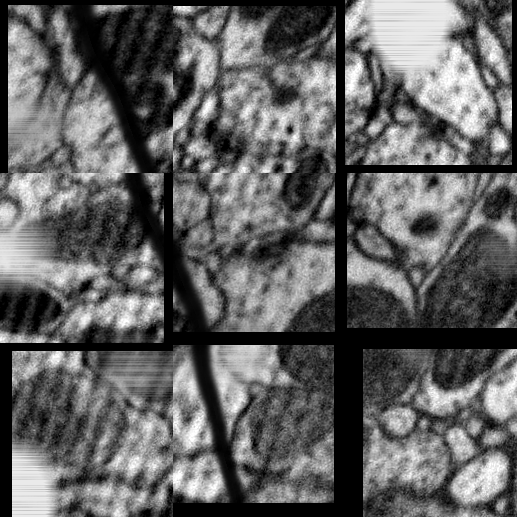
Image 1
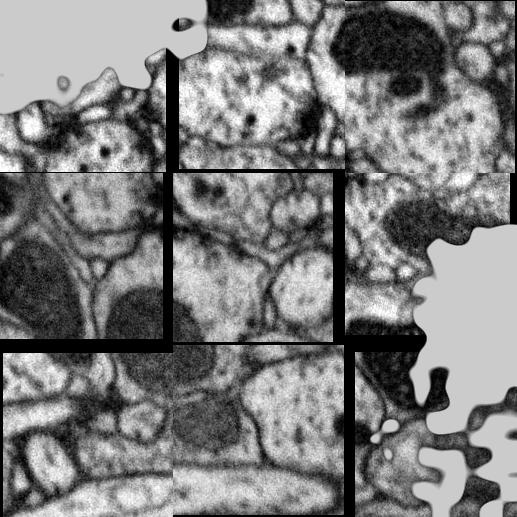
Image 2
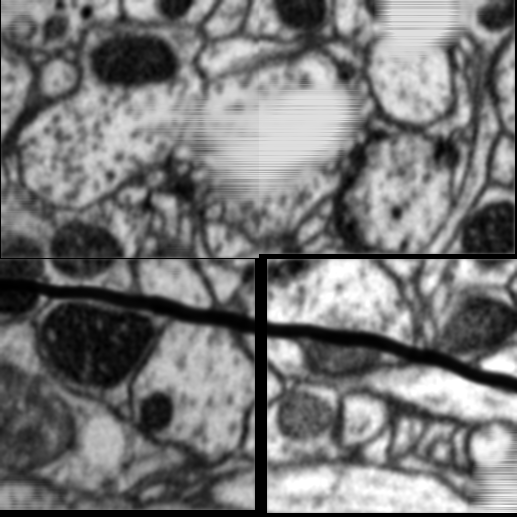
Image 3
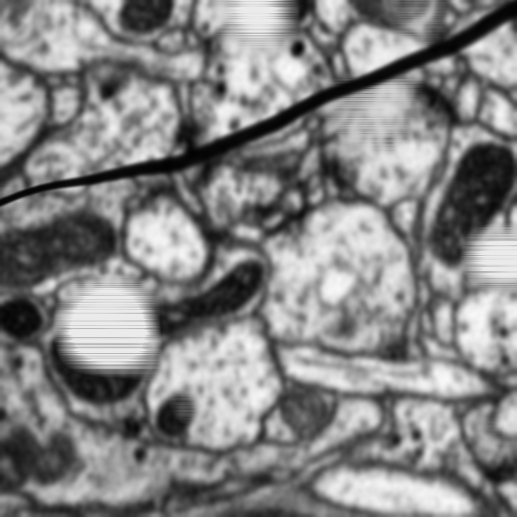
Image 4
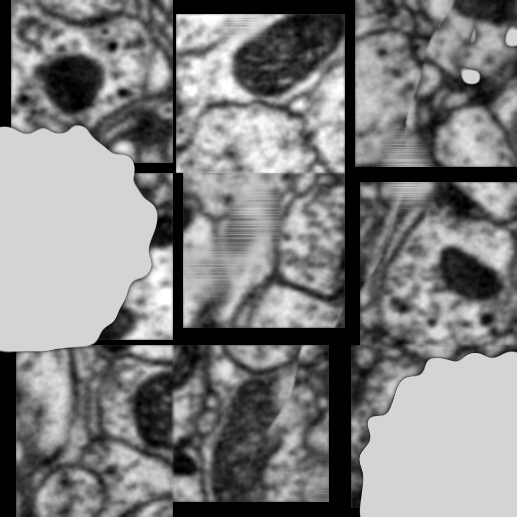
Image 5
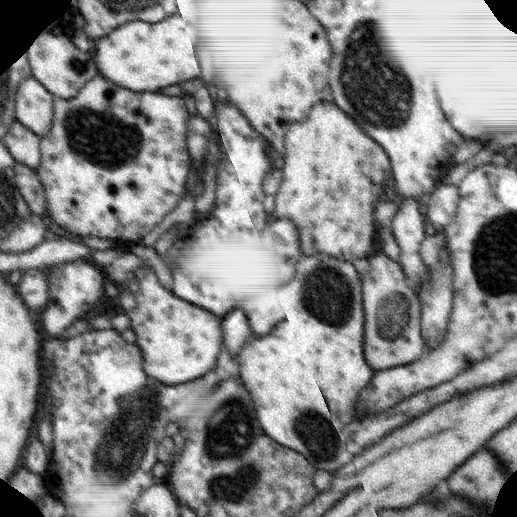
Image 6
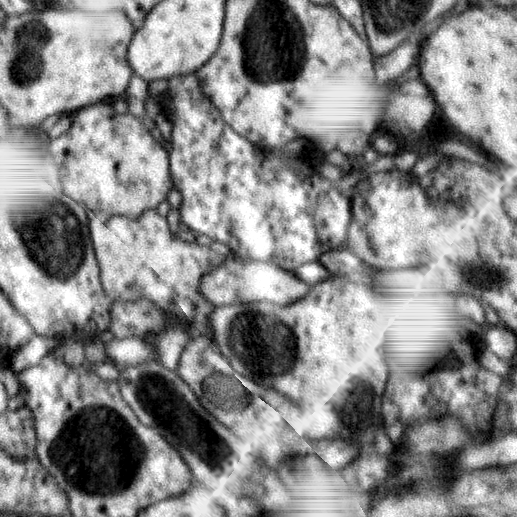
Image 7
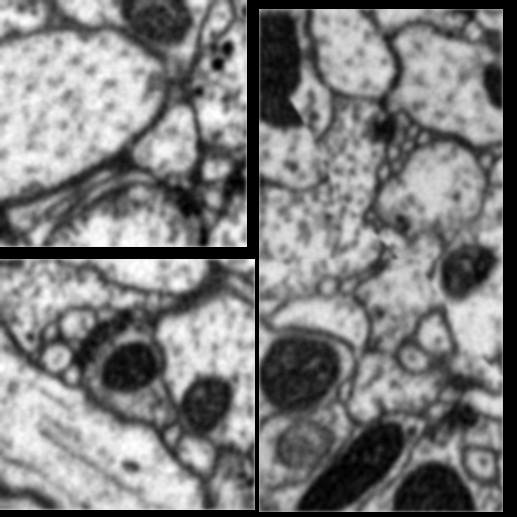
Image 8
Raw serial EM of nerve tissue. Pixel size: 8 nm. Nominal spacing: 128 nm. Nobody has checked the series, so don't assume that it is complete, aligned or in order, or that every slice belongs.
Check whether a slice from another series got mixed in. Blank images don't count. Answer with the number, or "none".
none

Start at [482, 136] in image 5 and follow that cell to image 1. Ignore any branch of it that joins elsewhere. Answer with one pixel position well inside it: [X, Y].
[444, 80]

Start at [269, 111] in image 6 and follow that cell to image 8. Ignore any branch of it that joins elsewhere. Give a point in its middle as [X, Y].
[442, 187]

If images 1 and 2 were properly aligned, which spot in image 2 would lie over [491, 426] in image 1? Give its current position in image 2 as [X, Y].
[48, 418]

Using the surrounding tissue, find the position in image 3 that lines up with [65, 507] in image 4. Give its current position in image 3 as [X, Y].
[36, 485]

